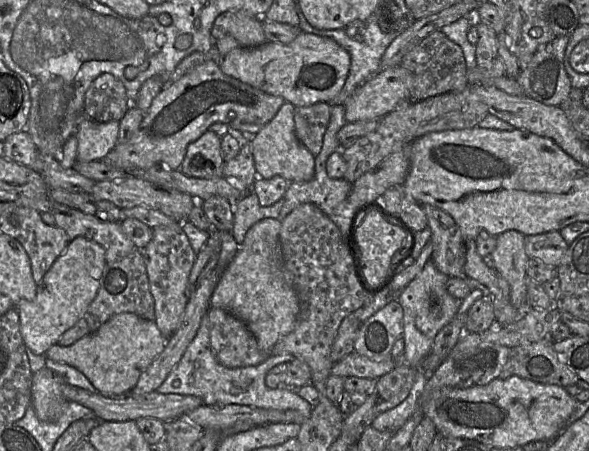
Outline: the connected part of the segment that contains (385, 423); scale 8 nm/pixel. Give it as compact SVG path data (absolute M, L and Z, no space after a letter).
M416 369L415 381L408 396L397 406L382 412L377 416L371 426L379 431L396 432L413 415L420 397L427 383L427 374L421 369Z

